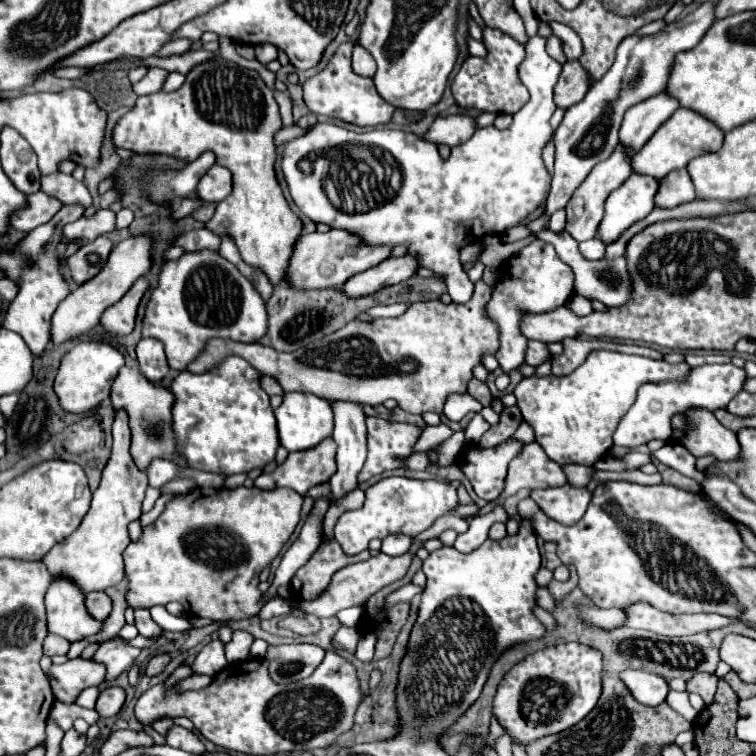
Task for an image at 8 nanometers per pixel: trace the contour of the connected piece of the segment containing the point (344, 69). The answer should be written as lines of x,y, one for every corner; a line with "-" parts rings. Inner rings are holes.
345,42
339,46
337,54
329,60
327,68
321,70
317,76
309,78
303,84
303,98
307,108
313,114
323,114
329,118
339,118
343,122
349,124
357,124
357,126
379,126
379,124
387,124
395,112
395,108
391,104
387,104
375,90
375,84
371,78
363,78
357,76
351,70
351,50
353,44

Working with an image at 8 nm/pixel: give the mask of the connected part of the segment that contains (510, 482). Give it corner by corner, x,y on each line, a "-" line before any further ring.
531,442
529,446
523,446
523,450
517,454
517,458
511,460
503,496
499,500
485,505
479,510
477,516
491,512
493,506
503,504
507,496
511,496
523,488
527,488
527,490
555,488
555,486
563,486
565,482
567,482
567,476
565,476
563,468
557,462
553,462
537,442

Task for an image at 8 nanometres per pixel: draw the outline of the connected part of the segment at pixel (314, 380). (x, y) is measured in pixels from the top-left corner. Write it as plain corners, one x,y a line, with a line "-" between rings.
479,280
467,304
431,300
411,304
409,310
397,318
381,318
373,324
353,320
345,328
291,354
277,352
259,342
237,344
233,340
211,340
187,370
203,374
225,356
237,354
261,374
277,378
285,392
299,390
327,400
349,400
371,406
393,398
405,412
441,414
449,394
467,392
473,366
481,362
481,356
495,354
499,348
499,328
485,312
491,292
493,286

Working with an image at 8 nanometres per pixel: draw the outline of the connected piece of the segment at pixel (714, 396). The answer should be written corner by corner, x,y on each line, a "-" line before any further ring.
709,364
709,366
691,368
691,372
685,380
641,384
641,390
637,390
635,404
621,418
621,422
613,434
613,444
637,448
641,444
647,444
653,438
667,442
673,434
673,432
669,432
671,430
669,420
673,414
685,412
689,408
705,408
709,412
715,412
717,408
725,408
743,390
745,380
747,380
747,374
743,368
737,368
733,364

